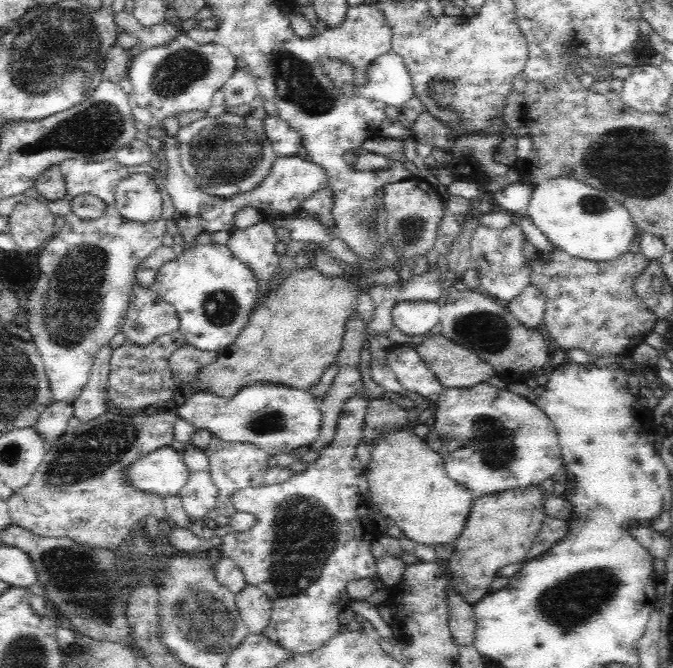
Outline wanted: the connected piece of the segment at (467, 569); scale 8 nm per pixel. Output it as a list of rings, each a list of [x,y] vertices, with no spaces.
[[[532,486],[492,493],[475,499],[465,529],[453,545],[456,554],[448,562],[446,570],[448,576],[452,577],[450,579],[451,588],[460,593],[463,597],[462,600],[468,602],[468,605],[474,606],[481,599],[484,599],[484,596],[487,596],[487,589],[500,568],[521,562],[530,552],[541,531],[544,519],[548,518],[543,504],[549,496],[550,494],[542,487]]]

